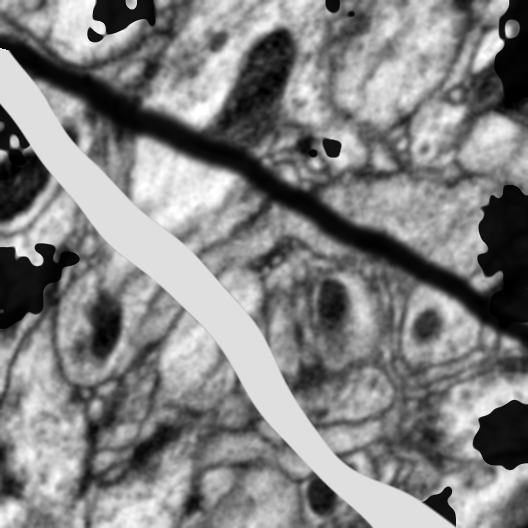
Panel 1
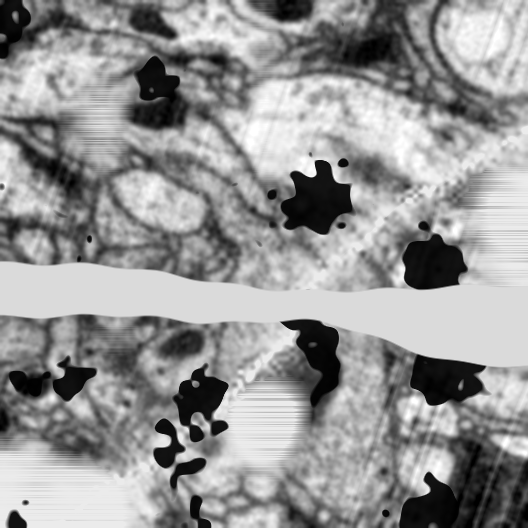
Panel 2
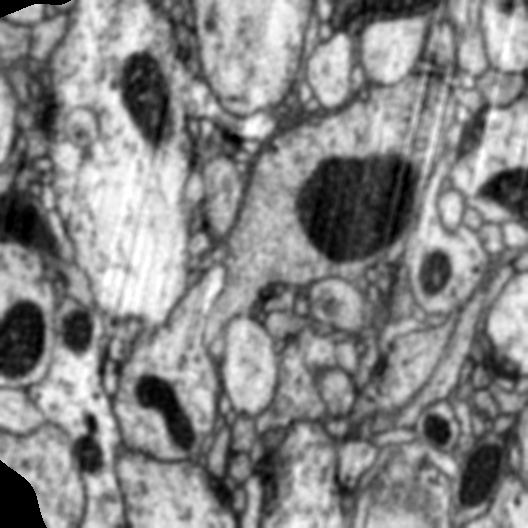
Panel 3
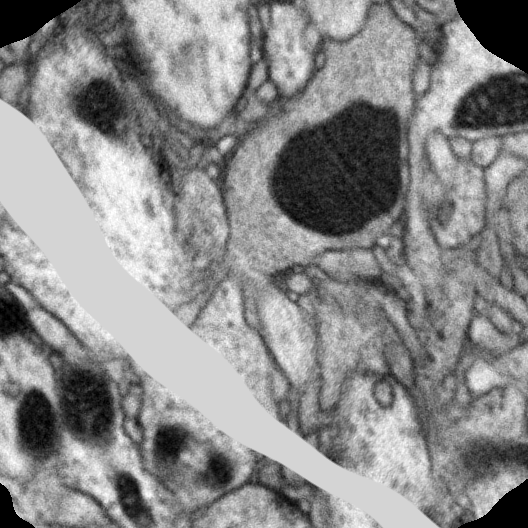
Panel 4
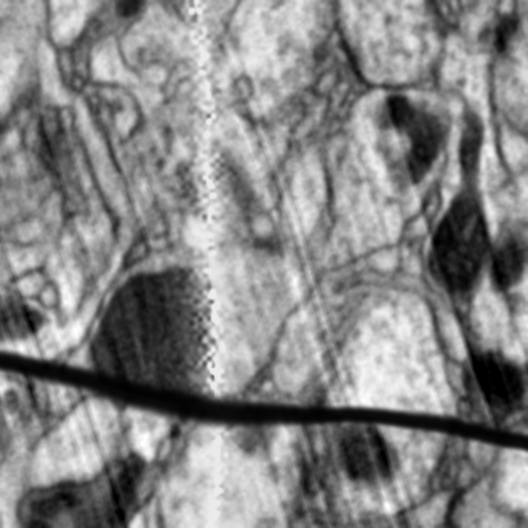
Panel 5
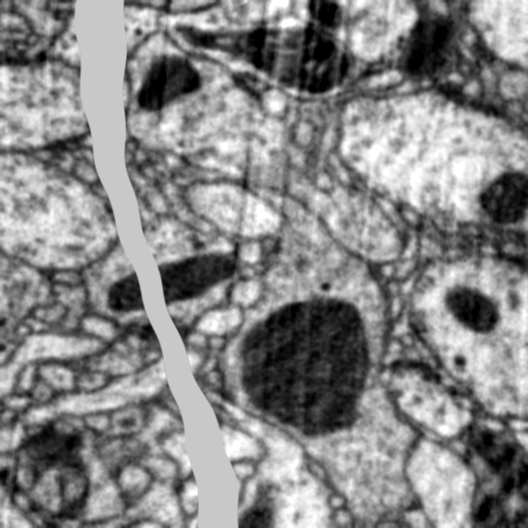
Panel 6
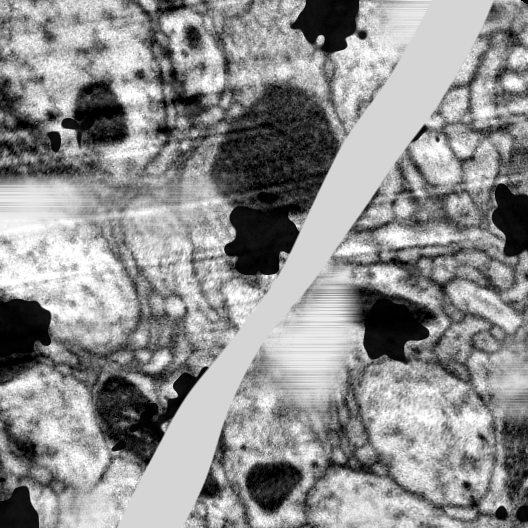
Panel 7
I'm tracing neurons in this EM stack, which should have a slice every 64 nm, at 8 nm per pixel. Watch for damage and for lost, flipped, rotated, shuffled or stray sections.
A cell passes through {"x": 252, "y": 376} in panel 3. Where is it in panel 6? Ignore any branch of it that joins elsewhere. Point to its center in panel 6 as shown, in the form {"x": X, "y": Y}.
{"x": 236, "y": 213}

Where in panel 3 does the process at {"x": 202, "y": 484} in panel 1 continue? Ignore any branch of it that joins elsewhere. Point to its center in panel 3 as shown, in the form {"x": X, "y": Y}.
{"x": 355, "y": 456}

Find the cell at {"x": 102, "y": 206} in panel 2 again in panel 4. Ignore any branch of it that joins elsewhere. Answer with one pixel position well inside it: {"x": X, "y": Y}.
{"x": 353, "y": 326}

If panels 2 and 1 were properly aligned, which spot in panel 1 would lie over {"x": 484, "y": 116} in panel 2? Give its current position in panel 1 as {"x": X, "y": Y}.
{"x": 162, "y": 33}

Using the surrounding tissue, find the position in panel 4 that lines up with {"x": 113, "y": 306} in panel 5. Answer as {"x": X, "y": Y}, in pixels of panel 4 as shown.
{"x": 395, "y": 175}

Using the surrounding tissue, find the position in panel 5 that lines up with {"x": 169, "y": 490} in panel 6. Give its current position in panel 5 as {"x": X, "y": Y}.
{"x": 28, "y": 266}

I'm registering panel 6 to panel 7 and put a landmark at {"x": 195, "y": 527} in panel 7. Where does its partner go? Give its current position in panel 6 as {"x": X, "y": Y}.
{"x": 228, "y": 0}

